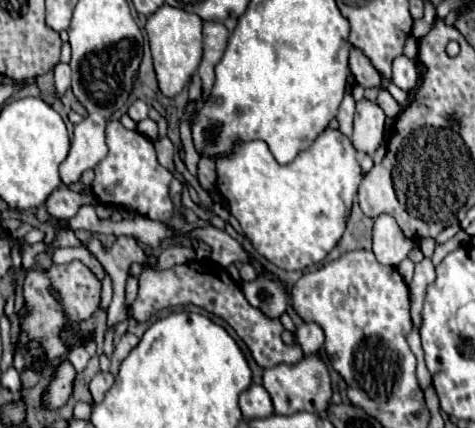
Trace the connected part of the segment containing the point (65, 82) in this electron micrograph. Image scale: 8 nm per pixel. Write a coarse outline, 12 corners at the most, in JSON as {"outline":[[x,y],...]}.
{"outline":[[60,62],[54,69],[54,85],[61,95],[71,86],[72,71]]}

